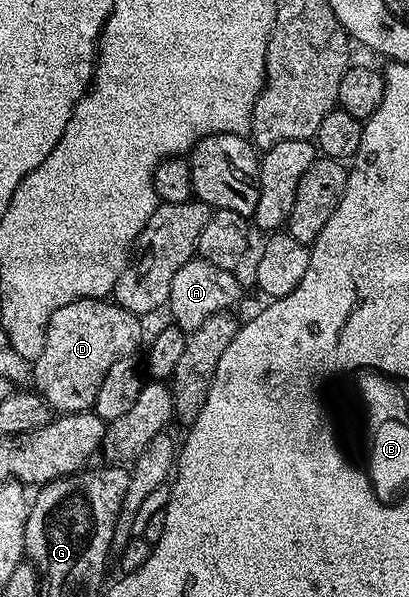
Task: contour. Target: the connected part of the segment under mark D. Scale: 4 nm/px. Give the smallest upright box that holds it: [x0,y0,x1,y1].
[31,298,142,412]

